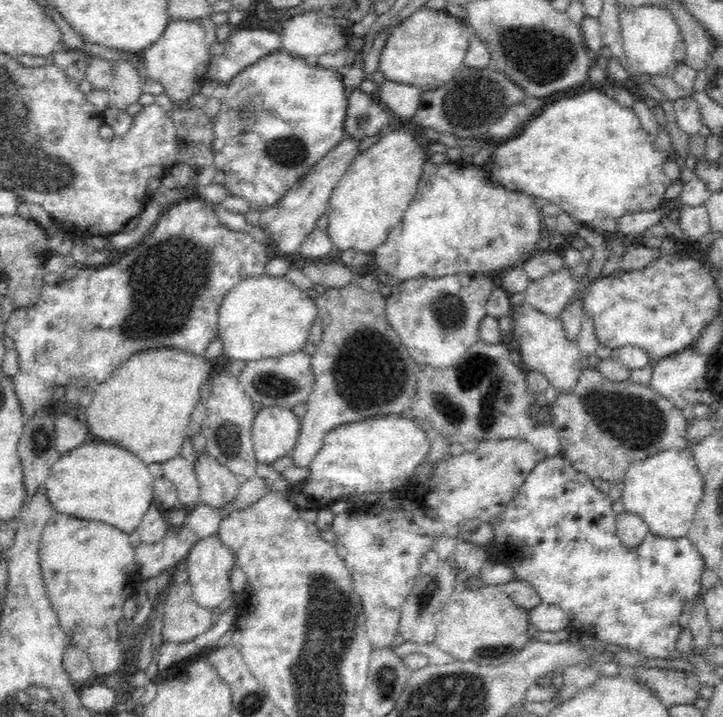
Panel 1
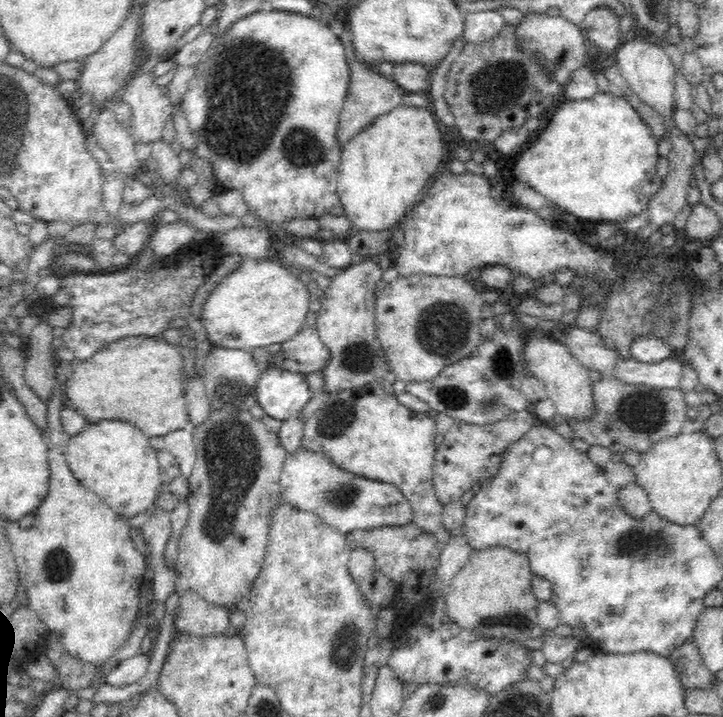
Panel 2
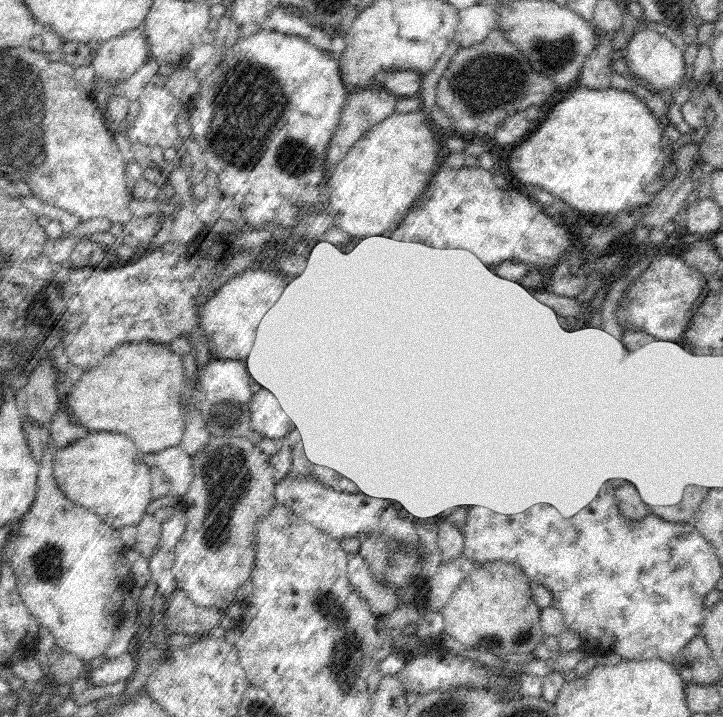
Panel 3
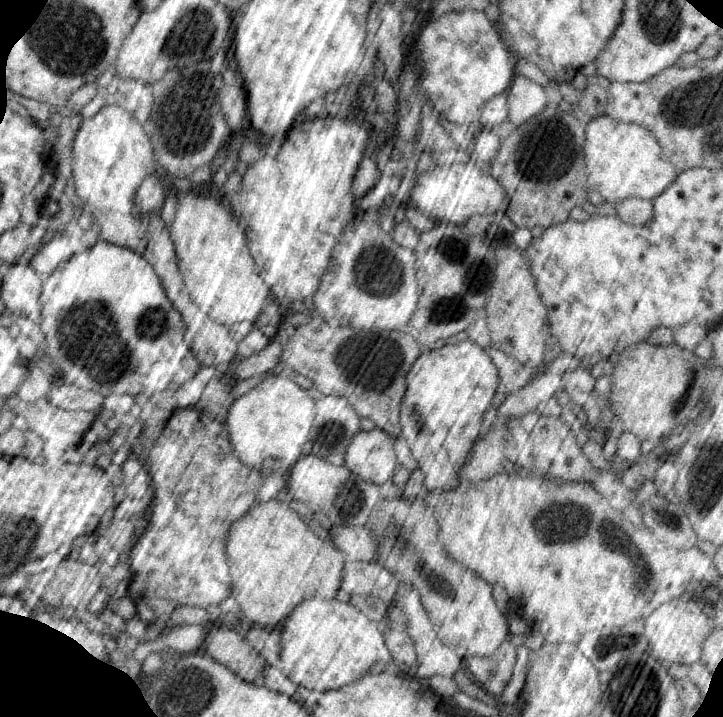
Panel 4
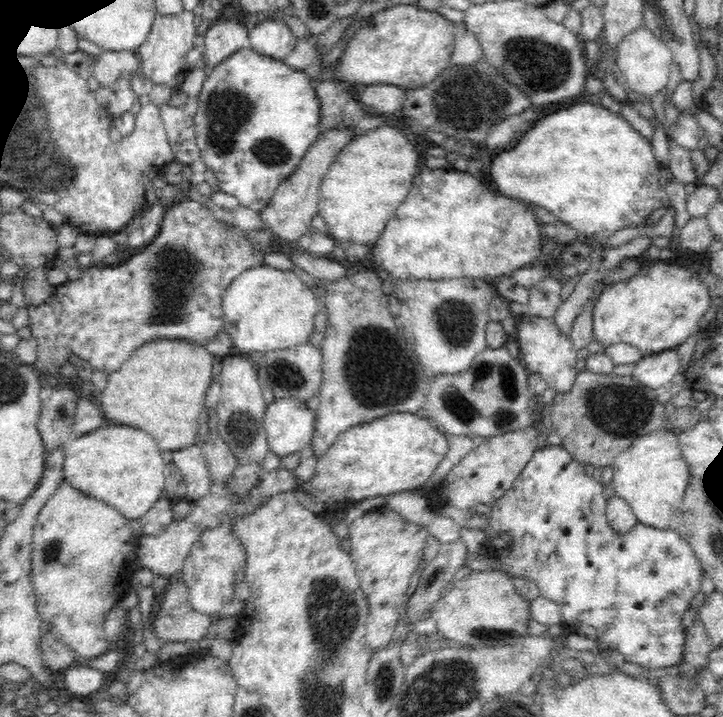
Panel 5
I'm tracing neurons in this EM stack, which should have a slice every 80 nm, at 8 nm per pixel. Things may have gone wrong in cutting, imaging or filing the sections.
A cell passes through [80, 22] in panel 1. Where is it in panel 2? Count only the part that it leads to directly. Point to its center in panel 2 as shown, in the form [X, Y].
[73, 18]

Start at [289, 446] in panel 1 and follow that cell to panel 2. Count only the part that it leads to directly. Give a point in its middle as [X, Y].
[284, 393]

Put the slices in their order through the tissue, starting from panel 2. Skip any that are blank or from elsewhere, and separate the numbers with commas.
2, 3, 4, 5, 1

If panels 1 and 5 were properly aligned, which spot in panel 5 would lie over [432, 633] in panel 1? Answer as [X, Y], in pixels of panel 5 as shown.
[431, 622]

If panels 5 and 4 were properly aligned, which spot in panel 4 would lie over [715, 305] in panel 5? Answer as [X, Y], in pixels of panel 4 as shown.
[495, 12]

